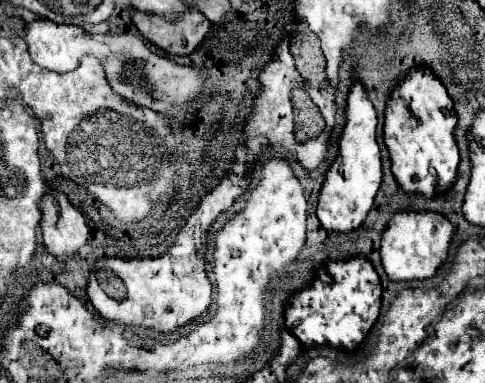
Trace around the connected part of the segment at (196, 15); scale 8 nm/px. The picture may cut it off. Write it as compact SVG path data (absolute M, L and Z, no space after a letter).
M188 9L182 19L172 23L162 17L154 17L138 11L132 11L132 19L138 31L148 41L152 41L156 47L172 55L194 53L196 47L204 41L206 33L210 31L210 21L198 9Z

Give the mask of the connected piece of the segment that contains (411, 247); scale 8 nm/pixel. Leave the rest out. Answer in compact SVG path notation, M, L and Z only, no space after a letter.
M402 211L396 213L382 235L382 265L392 281L424 281L436 275L438 267L446 261L448 249L456 229L454 225L434 211Z

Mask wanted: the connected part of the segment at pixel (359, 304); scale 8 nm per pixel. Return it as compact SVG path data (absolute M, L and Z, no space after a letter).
M362 259L326 261L310 287L292 295L286 303L286 327L298 341L310 349L330 345L334 349L356 351L372 331L382 307L382 285L374 267Z

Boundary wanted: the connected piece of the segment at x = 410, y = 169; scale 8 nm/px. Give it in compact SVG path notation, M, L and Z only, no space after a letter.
M412 69L410 75L406 75L392 91L384 121L384 143L390 151L392 173L406 193L424 195L430 199L438 191L446 191L450 185L454 185L460 163L454 127L456 111L444 85L432 71Z

